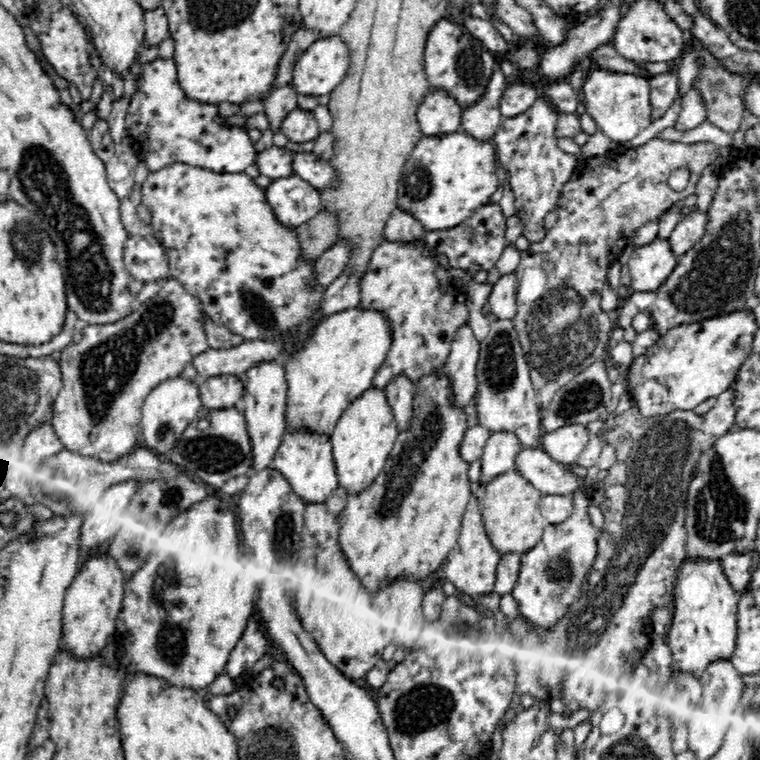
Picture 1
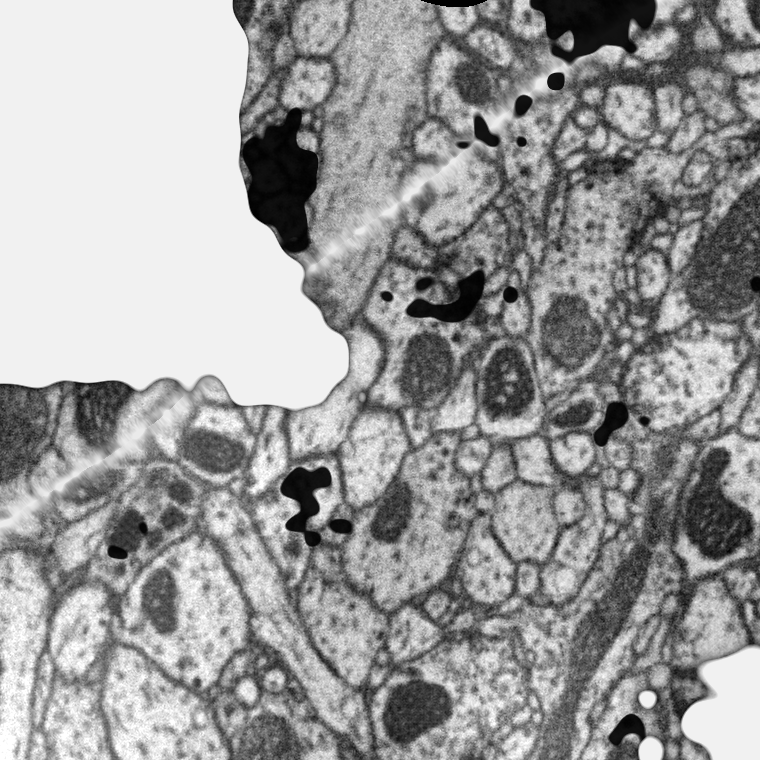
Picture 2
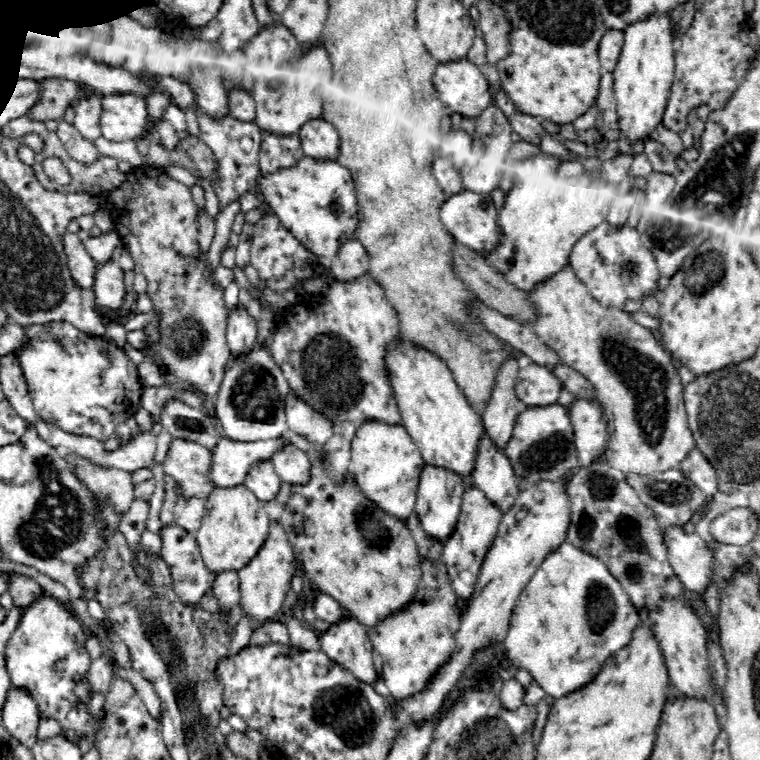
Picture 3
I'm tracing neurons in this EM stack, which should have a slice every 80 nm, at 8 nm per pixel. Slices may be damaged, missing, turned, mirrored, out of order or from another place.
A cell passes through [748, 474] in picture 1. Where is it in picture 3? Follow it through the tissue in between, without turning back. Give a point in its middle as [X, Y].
[42, 518]

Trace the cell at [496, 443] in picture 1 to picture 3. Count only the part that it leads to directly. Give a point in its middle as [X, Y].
[260, 478]

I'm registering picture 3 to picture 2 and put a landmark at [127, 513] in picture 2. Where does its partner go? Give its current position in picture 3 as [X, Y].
[629, 515]

